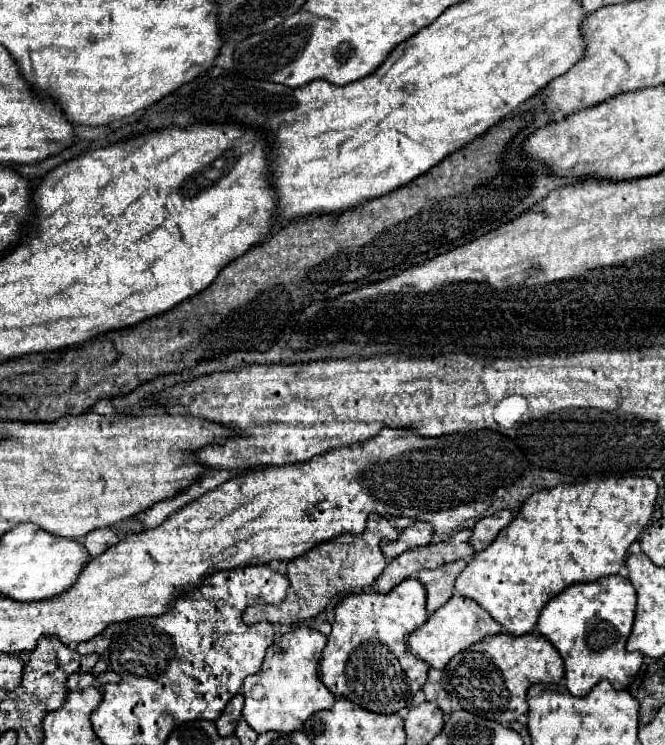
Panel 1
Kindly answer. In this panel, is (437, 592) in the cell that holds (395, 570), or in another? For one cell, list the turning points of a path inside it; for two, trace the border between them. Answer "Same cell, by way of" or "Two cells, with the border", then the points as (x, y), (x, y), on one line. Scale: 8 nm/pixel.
Two cells, with the border (416, 577), (420, 571), (426, 569), (435, 569), (439, 566), (445, 565), (446, 563), (453, 563), (454, 561), (464, 560)

